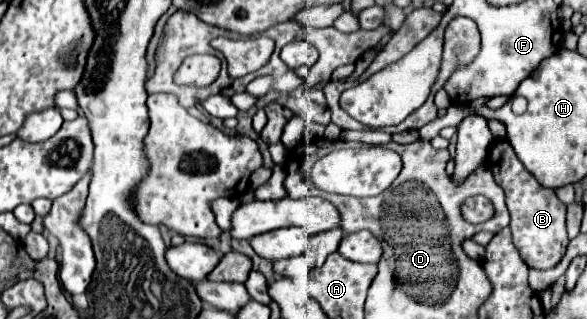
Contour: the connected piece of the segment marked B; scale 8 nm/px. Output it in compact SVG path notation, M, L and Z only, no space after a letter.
M499 140L497 144L491 146L485 158L485 166L493 170L497 184L505 190L507 210L511 214L509 228L513 232L513 244L519 250L523 262L535 270L547 270L557 266L557 262L561 262L569 244L567 230L565 230L565 204L555 196L553 190L543 188L525 170L525 166L517 160L507 140Z

